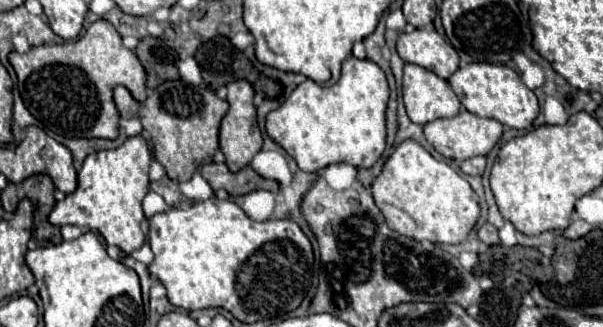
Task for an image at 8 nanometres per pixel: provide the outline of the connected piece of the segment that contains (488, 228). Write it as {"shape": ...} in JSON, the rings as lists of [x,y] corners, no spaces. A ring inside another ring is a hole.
{"shape":[[[484,223],[484,225],[480,227],[478,237],[480,237],[480,241],[486,243],[486,245],[496,245],[496,243],[500,243],[500,239],[498,239],[498,229],[496,229],[494,225],[490,225],[490,223]]]}

